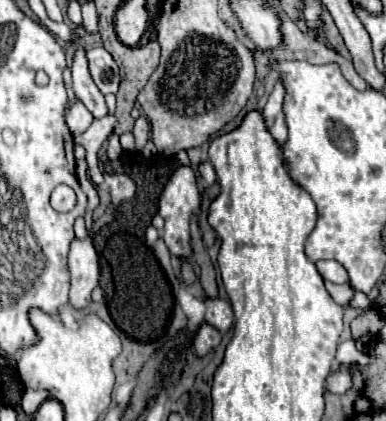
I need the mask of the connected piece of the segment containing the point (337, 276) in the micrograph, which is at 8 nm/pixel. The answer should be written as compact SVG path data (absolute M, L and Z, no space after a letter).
M318 261L316 267L318 267L318 273L322 275L324 281L332 281L332 283L346 283L348 281L348 273L338 261Z

